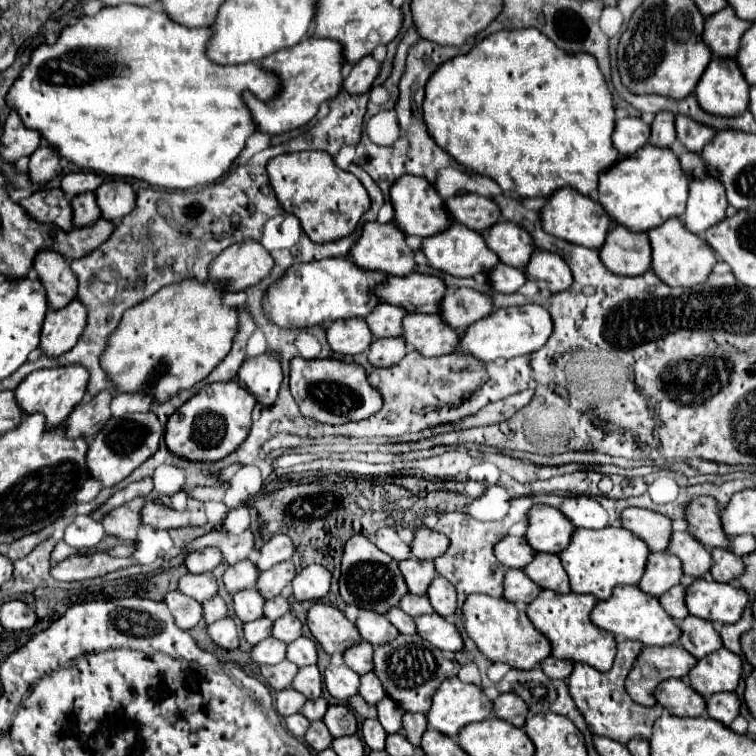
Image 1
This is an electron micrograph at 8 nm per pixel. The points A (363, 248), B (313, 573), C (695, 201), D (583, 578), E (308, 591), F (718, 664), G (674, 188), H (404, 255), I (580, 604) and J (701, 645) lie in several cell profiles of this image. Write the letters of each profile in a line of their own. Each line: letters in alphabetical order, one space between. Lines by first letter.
A H
B E
C
D
F
G
I
J

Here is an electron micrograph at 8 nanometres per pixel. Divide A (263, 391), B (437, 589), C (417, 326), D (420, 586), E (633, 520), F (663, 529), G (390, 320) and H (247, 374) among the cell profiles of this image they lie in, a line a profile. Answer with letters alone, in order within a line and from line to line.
A H
B
C
D
E F
G

